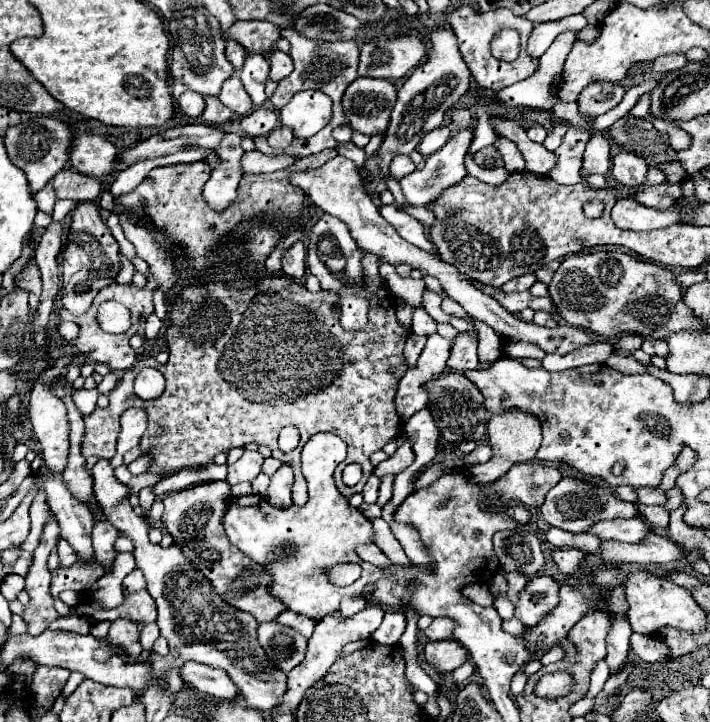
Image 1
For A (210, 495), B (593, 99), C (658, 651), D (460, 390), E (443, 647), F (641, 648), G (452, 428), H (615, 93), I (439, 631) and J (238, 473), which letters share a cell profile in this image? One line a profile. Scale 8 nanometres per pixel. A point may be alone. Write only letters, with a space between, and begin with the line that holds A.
A
B H
C F
D G
E
I
J

